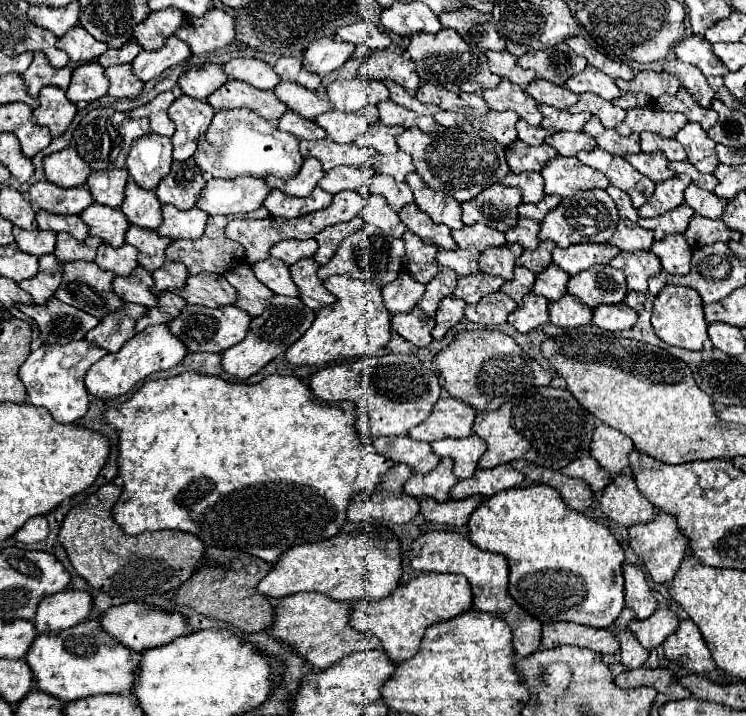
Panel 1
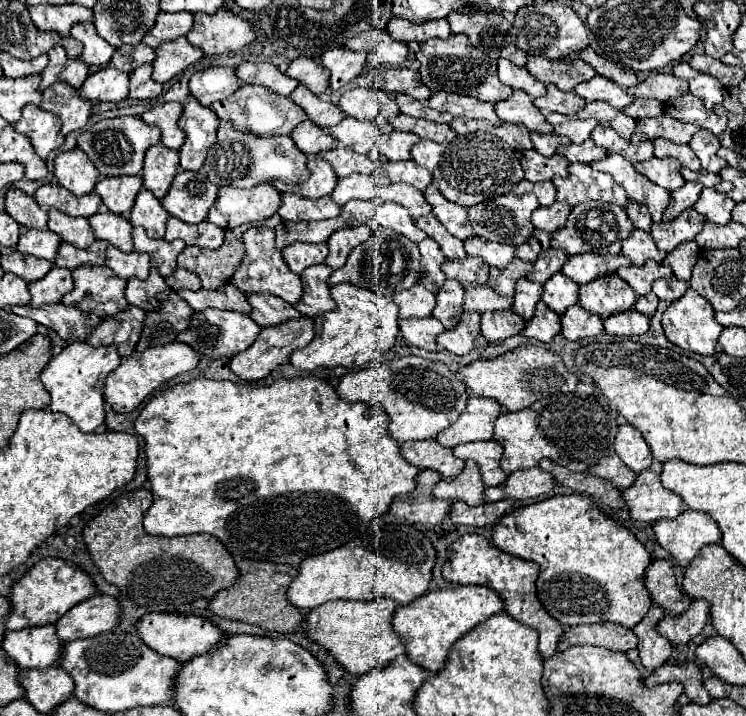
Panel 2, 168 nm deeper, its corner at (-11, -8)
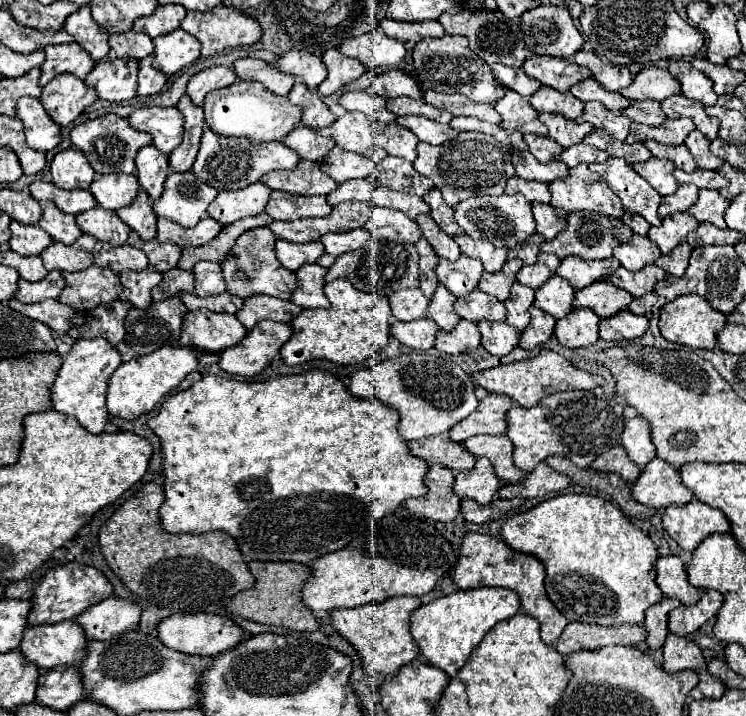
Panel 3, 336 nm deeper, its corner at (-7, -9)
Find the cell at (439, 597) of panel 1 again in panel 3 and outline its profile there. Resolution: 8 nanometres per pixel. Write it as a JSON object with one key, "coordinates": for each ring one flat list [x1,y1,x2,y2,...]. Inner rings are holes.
{"coordinates":[[476,588,476,590,456,590,448,596,440,596,428,604,416,608,410,616,410,632,420,648,420,656,454,676,462,664,468,660,470,652,480,644,486,632,500,620,514,616,520,610,520,598,508,588]]}

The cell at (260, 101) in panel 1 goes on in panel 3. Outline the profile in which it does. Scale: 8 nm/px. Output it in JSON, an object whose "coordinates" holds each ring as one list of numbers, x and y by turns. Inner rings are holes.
{"coordinates":[[236,82,230,88,220,88,216,92,210,92,204,98,202,108,206,114,206,124,212,128,212,132,216,132,220,136,246,136,252,144,262,144,262,142,272,142,272,140,282,142,286,138,286,134,290,130,294,130,296,124,300,124,300,116,302,116,302,110,298,106,290,104,286,96,272,94,260,82]]}

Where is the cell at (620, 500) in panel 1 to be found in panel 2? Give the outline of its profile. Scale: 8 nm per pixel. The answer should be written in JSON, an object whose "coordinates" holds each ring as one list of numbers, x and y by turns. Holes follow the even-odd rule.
{"coordinates":[[642,471,632,487,624,489,624,499,630,507,632,519,654,523,658,519,676,519,686,507,680,495,668,491,660,483,658,471]]}

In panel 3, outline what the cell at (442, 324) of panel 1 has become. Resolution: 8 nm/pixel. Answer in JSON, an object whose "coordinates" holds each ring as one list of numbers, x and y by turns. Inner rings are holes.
{"coordinates":[[460,320,452,332,438,330,436,334,436,350,450,356,474,352,478,346,480,346,480,328,468,320]]}

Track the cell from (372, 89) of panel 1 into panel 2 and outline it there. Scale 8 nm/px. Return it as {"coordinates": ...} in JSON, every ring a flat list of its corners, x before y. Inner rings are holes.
{"coordinates":[[350,89,346,93,342,93,340,97,340,109,350,115,350,117,356,117,356,119,374,119,377,116,383,116,386,119,391,119,400,113,394,97,390,99,388,93,380,91,380,89]]}

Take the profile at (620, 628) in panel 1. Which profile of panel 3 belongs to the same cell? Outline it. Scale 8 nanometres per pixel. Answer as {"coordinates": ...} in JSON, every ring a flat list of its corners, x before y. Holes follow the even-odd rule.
{"coordinates":[[662,598,658,604,654,604,652,608,648,608,646,612,646,622,644,622,644,628,648,632,646,636,646,646,648,650,656,652,662,648,664,640,666,640,666,626,668,626,668,612,678,608,680,602,676,598]]}

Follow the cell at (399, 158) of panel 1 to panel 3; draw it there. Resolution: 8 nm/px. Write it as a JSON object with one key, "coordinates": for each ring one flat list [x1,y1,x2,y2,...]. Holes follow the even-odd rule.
{"coordinates":[[388,156,380,164,376,164,372,176,382,186,412,192,416,196,424,196,424,192,428,192,434,186,430,178,418,174,410,162,400,160,398,156]]}

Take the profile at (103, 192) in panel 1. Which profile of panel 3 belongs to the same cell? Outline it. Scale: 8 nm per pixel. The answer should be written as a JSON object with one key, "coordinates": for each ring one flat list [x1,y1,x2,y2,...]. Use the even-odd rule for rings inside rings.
{"coordinates":[[108,174,100,176,92,182,90,192,94,194,96,202,106,210,120,210,130,206,138,196,140,184,136,176,126,174]]}

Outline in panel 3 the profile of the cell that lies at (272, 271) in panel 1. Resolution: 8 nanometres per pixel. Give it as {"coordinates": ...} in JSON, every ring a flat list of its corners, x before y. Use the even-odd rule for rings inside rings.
{"coordinates":[[252,228,236,240,232,252,228,252,228,258,222,262,224,280,230,294,240,296,242,300,250,298,252,294,268,294,282,300,290,300,296,288,296,276,292,270,284,268,278,262,274,254,274,242,276,238,272,236,270,228]]}

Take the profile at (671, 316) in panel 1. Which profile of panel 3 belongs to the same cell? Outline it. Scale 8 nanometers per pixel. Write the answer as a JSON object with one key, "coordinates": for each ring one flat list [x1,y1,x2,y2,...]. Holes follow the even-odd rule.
{"coordinates":[[684,294,676,300,664,304,660,312,660,334,674,344,688,346,688,348,702,348,702,350,714,350,716,348,716,334,726,326,726,316,718,310,712,310,708,300,704,300,698,294]]}

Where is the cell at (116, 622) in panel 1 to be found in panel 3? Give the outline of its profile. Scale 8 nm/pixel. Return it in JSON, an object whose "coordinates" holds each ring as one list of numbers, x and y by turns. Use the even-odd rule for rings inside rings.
{"coordinates":[[172,614,164,620,158,622,156,626,158,630,158,638,166,648,172,648,176,652,184,652,184,654,196,654,196,656,216,656,222,650,234,648,244,632,238,628,238,624,234,624,230,618,226,616,218,616,218,614]]}

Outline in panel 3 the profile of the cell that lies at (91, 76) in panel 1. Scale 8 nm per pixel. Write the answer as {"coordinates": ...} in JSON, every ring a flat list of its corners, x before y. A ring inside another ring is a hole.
{"coordinates":[[102,60,96,62,94,70,86,76,86,86,92,86,100,100,122,102,136,96,136,60]]}

